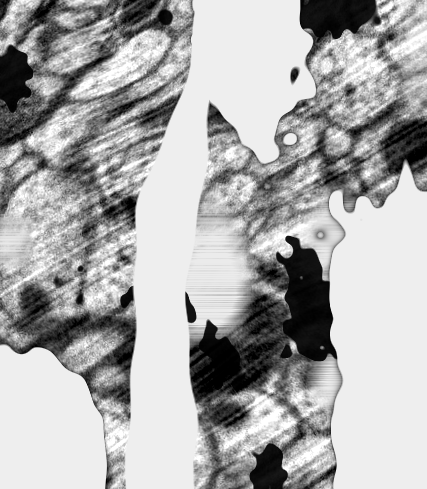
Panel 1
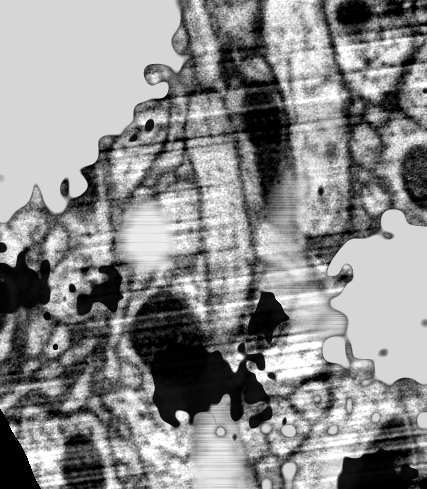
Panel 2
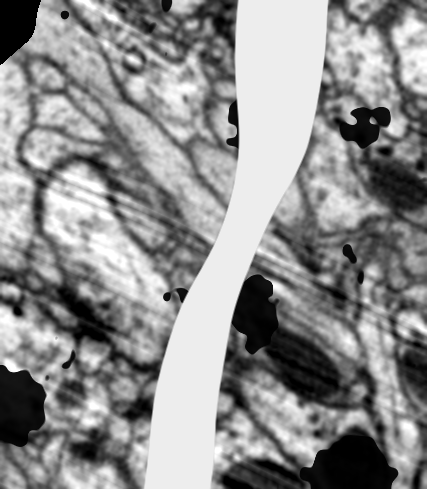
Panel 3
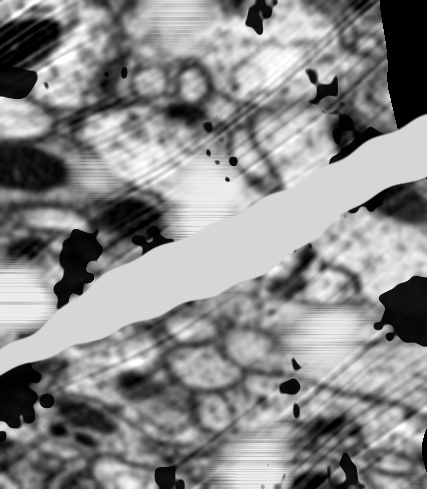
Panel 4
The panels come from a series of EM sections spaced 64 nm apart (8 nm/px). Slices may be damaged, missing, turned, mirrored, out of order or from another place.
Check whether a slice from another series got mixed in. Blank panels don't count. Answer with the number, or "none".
1

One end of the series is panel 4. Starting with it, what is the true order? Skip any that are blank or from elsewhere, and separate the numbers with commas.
4, 3, 2

